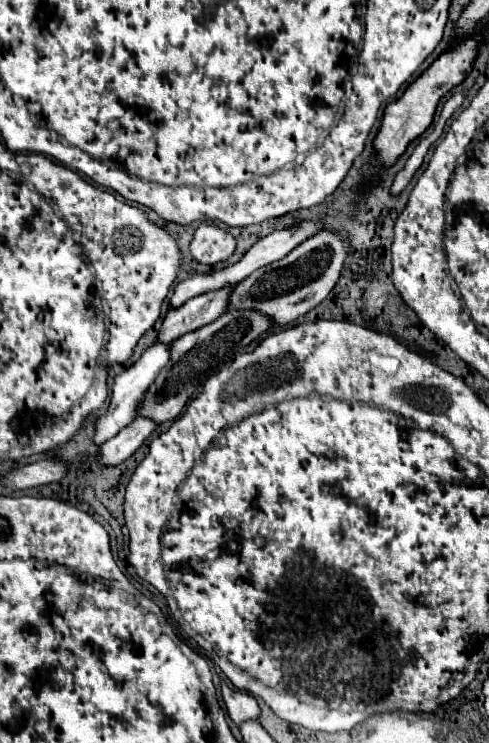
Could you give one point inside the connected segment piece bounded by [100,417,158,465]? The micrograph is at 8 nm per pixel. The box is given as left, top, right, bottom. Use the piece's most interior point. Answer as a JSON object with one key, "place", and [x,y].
{"place":[114,451]}

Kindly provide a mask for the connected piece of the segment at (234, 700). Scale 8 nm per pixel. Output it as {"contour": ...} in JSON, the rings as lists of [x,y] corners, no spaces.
{"contour":[[[224,685],[222,687],[222,697],[224,697],[226,709],[228,709],[228,717],[236,725],[242,725],[244,721],[252,721],[252,719],[258,721],[260,719],[258,701],[252,695],[236,691],[236,689],[230,689],[228,685]]]}

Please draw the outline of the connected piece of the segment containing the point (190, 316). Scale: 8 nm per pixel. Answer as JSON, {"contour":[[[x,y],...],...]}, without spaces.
{"contour":[[[224,285],[224,289],[202,293],[200,297],[192,297],[188,299],[188,303],[170,309],[158,333],[158,341],[170,343],[190,331],[196,331],[202,325],[208,325],[210,321],[216,321],[216,317],[220,317],[228,309],[232,287],[236,285]]]}

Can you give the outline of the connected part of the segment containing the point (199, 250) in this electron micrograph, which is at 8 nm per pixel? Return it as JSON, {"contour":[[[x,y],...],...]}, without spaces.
{"contour":[[[202,223],[194,233],[190,251],[196,261],[214,265],[214,263],[230,259],[236,251],[236,245],[238,241],[232,233],[224,231],[222,227],[214,223]]]}

